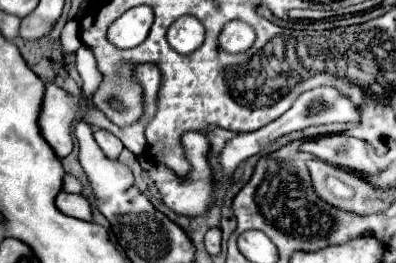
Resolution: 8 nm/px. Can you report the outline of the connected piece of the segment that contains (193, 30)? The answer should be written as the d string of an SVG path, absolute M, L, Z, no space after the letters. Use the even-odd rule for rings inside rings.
M184 16L184 18L178 18L168 28L168 38L170 38L170 42L174 42L172 46L178 52L188 54L188 52L196 50L204 42L204 26L196 18ZM182 42L186 42L186 44L182 44Z

